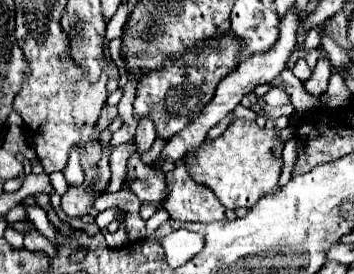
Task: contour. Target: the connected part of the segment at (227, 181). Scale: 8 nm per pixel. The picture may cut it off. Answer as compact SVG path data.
M234 119L220 137L206 141L194 153L186 153L184 163L192 179L210 187L226 209L238 209L252 207L262 195L280 189L280 153L282 143L278 143L274 129L258 127L256 121Z

